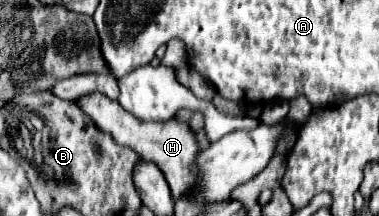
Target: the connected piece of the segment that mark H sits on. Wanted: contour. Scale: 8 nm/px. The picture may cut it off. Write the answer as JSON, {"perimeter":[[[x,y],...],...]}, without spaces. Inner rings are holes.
{"perimeter":[[[87,94],[85,98],[79,100],[79,106],[85,110],[85,114],[89,114],[97,126],[103,132],[113,134],[113,138],[117,142],[121,142],[123,146],[131,146],[133,150],[137,150],[147,162],[155,162],[157,168],[165,174],[173,198],[179,200],[181,194],[185,194],[185,190],[189,190],[189,174],[193,172],[193,158],[199,152],[197,140],[195,140],[195,132],[177,120],[169,120],[169,122],[143,122],[139,118],[135,118],[133,114],[127,114],[125,108],[121,108],[121,104],[117,100],[109,100],[105,94]]]}

